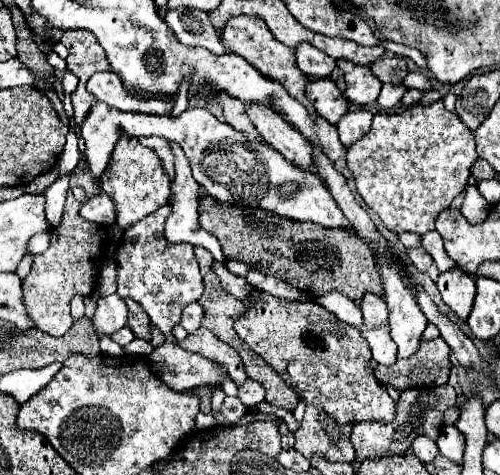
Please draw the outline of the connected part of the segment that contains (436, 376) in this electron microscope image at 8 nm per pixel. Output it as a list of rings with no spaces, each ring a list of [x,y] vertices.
[[[444,339],[422,341],[420,349],[408,357],[398,359],[390,367],[378,367],[376,379],[380,383],[390,383],[394,389],[402,391],[408,387],[422,385],[446,385],[450,375],[450,349]]]

